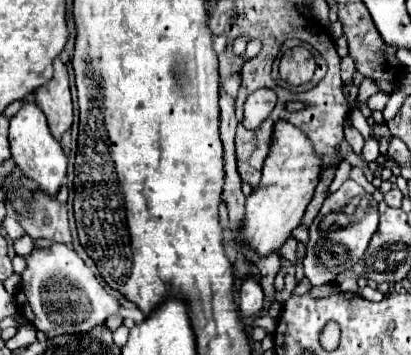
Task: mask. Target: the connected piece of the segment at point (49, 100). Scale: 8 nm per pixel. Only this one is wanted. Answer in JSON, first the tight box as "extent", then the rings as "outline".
{"extent":[35,58,73,140],"outline":[[[55,58],[53,62],[55,76],[41,88],[37,88],[35,102],[45,112],[51,134],[61,140],[61,136],[71,128],[73,124],[73,104],[71,104],[71,92],[69,92],[69,74],[67,66]]]}

